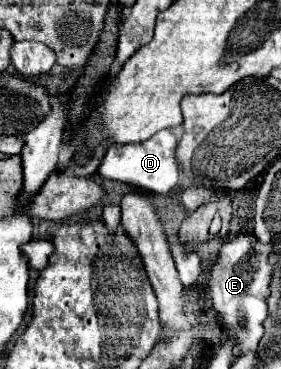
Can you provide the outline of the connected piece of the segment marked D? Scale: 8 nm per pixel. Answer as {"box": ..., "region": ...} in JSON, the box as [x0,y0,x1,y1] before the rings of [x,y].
{"box":[100,128,180,194],"region":[[[172,128],[156,132],[150,140],[138,142],[138,144],[112,144],[110,142],[100,166],[100,176],[118,180],[118,182],[124,182],[148,192],[166,194],[178,184],[180,168],[178,168],[178,162],[174,160],[174,148],[176,148],[176,136]]]}

